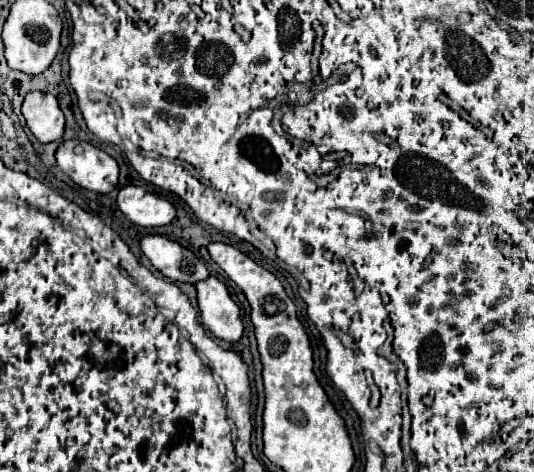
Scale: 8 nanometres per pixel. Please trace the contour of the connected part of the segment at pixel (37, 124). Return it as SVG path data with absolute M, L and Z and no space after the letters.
M29 92L29 96L25 96L21 110L29 130L39 142L47 144L63 138L65 116L55 96L45 92Z

